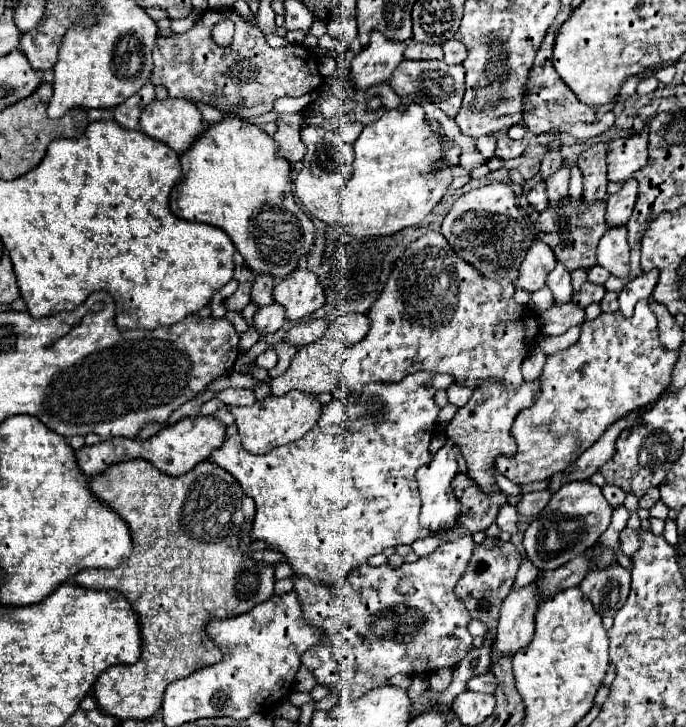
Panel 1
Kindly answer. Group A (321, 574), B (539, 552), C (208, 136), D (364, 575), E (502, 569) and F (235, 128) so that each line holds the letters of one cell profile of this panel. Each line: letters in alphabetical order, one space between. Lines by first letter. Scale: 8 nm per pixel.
A
B
C F
D
E

